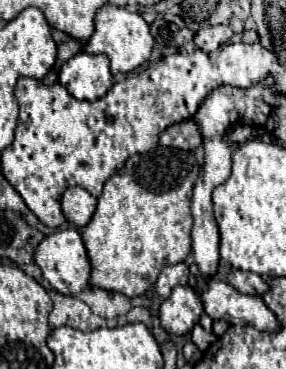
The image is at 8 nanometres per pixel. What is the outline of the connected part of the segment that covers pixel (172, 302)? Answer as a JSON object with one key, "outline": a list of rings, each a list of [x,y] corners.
{"outline":[[[179,285],[159,307],[161,327],[169,335],[183,335],[193,329],[203,313],[201,297],[191,287]]]}

